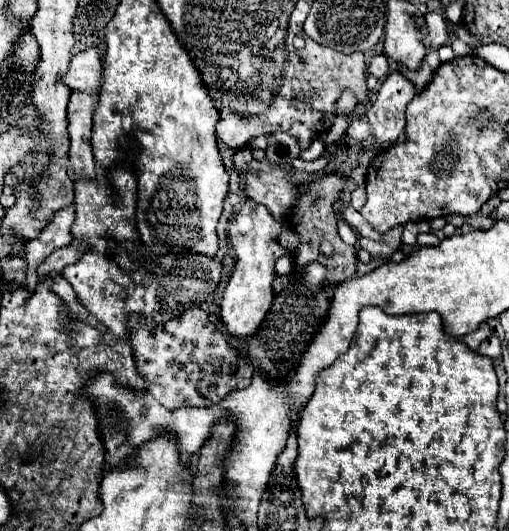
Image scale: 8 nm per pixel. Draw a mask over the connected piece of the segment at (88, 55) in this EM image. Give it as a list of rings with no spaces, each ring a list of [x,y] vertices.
[[[89,47],[71,57],[71,67],[63,81],[73,91],[81,91],[91,97],[99,97],[101,79],[103,79],[103,61],[101,61],[99,49]]]

